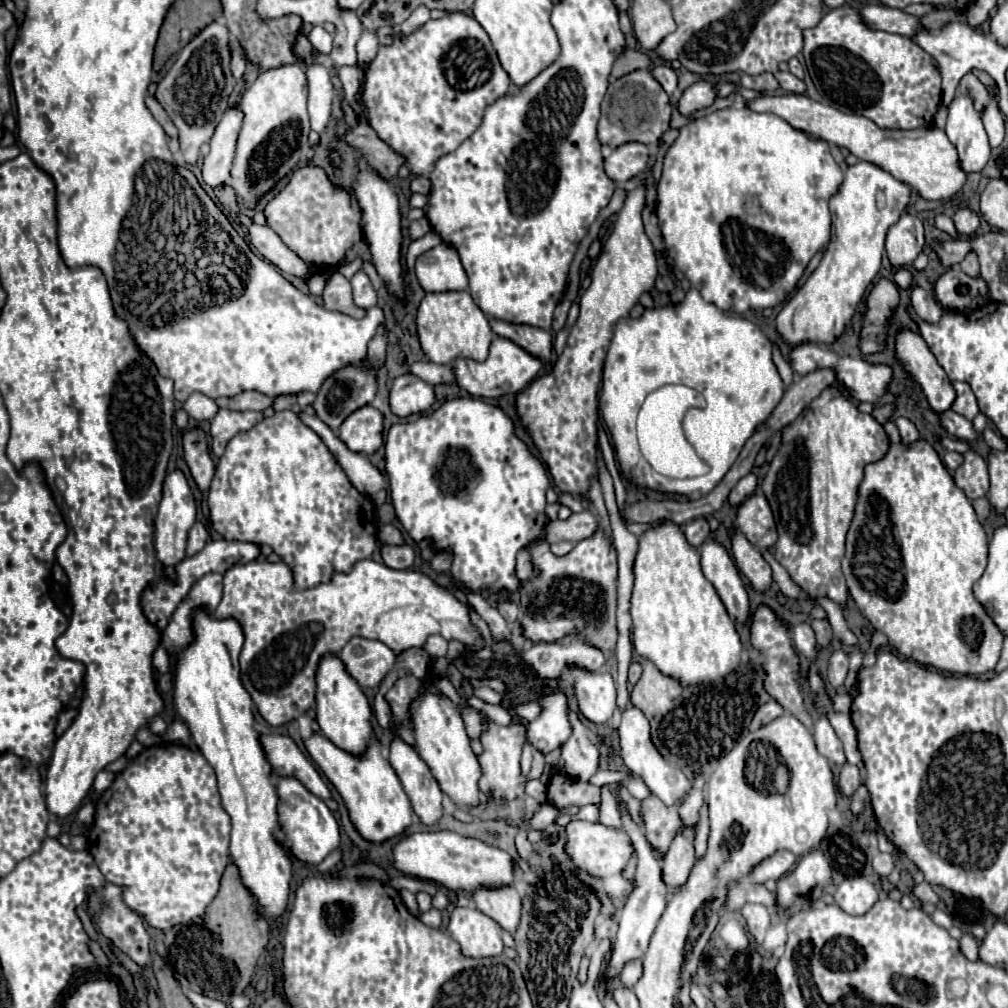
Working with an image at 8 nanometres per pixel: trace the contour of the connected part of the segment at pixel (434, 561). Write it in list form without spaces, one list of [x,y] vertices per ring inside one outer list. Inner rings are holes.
[[[445,552],[438,553],[431,559],[430,566],[437,573],[445,572],[451,566],[451,556]]]

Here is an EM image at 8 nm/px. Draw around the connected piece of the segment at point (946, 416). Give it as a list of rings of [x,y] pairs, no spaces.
[[[945,411],[941,415],[941,425],[949,431],[949,435],[973,443],[979,439],[979,433],[973,429],[973,423],[969,419],[965,419],[963,415],[957,415],[955,411]]]

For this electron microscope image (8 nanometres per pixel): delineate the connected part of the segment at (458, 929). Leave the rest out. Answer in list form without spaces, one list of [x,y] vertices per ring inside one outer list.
[[[455,907],[449,933],[467,957],[495,957],[503,953],[501,927],[475,907]]]

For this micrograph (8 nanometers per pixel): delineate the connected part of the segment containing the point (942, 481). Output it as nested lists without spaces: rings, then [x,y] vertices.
[[[917,441],[909,449],[901,443],[891,445],[879,463],[865,467],[855,517],[847,533],[843,575],[857,607],[873,629],[887,635],[891,649],[905,659],[951,675],[977,677],[993,671],[1001,655],[1003,635],[973,595],[973,583],[983,575],[985,565],[987,535],[971,501],[955,487],[953,477],[929,443]]]

